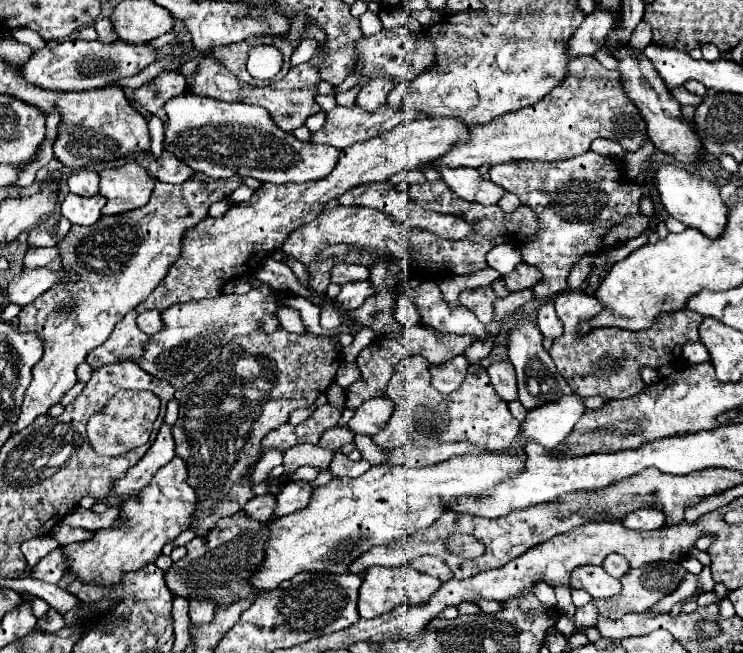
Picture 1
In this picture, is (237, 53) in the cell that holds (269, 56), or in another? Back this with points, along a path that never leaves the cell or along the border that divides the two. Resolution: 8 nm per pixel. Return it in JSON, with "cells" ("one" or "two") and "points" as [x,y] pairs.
{"cells":"two","points":[[266,82],[252,78],[248,74],[246,64],[250,50],[253,47],[257,45],[270,45]]}

